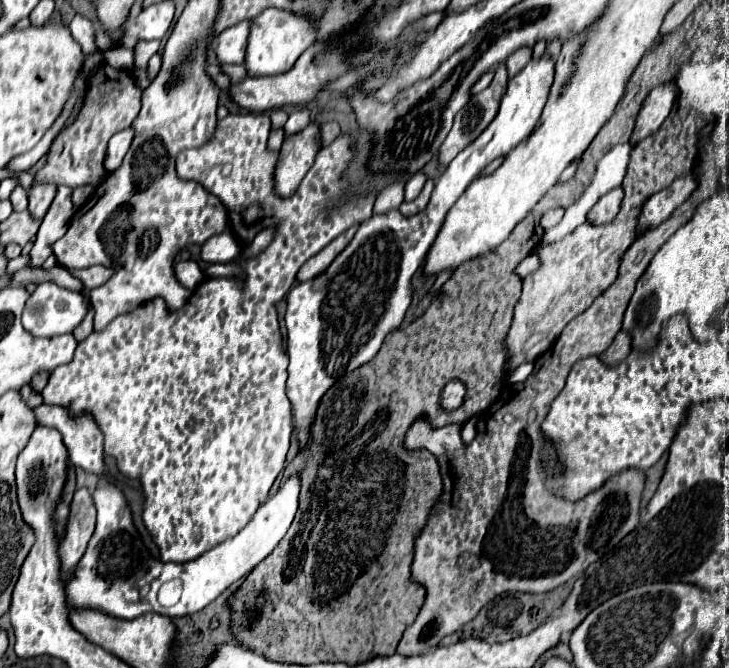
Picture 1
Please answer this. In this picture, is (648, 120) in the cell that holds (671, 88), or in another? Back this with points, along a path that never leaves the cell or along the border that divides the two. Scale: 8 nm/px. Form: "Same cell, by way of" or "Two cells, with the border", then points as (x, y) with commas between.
Same cell, by way of (659, 103)

